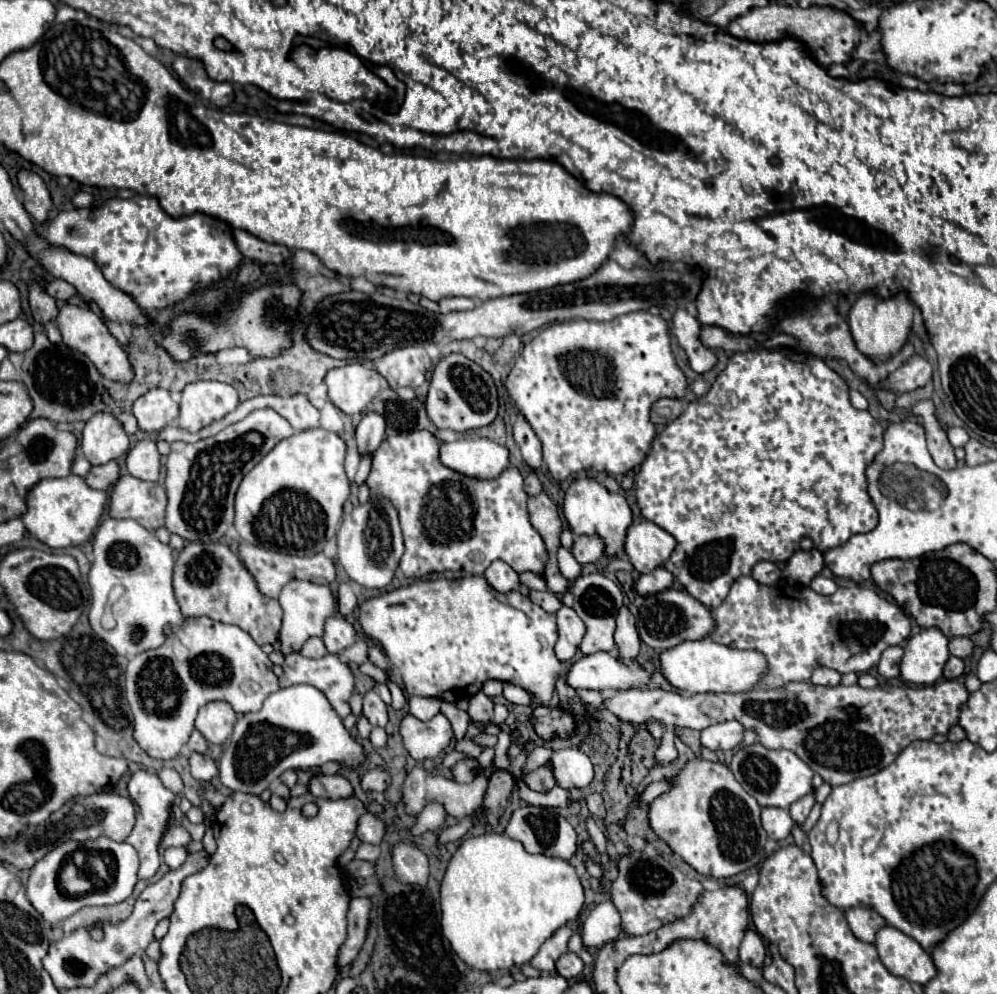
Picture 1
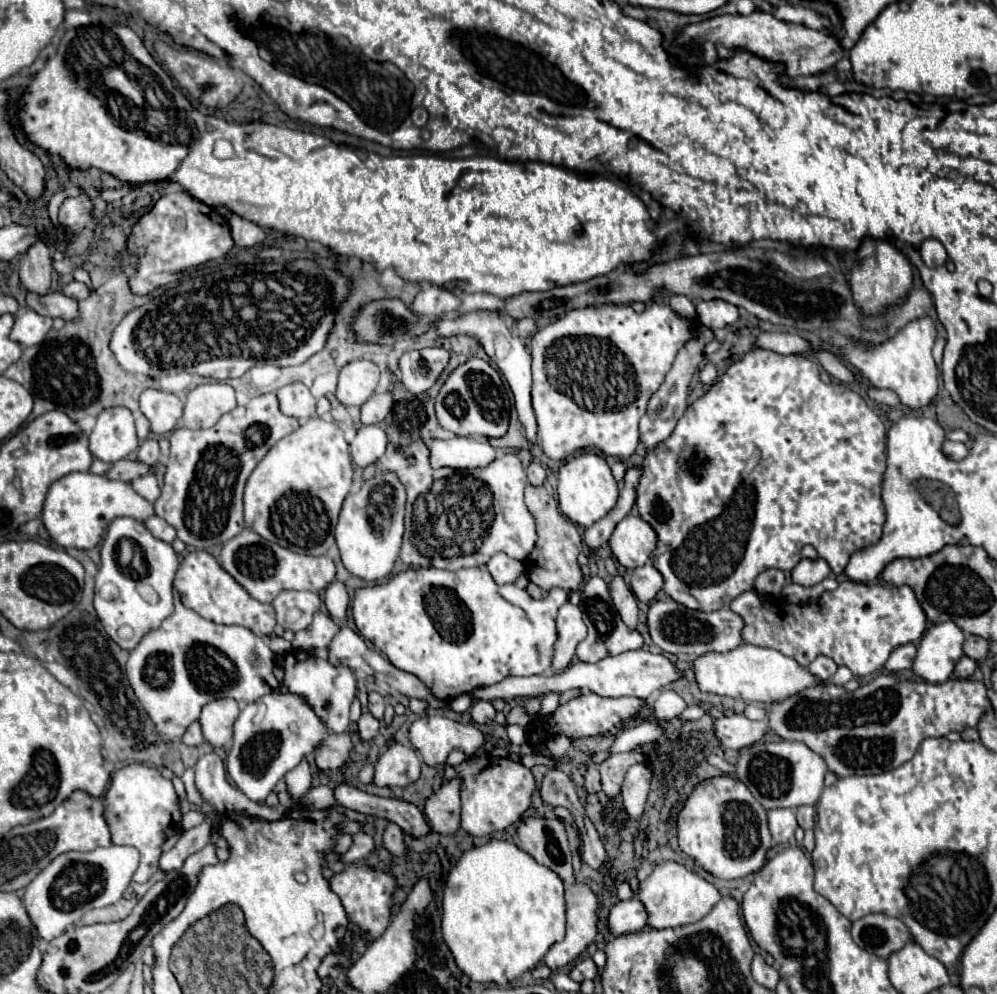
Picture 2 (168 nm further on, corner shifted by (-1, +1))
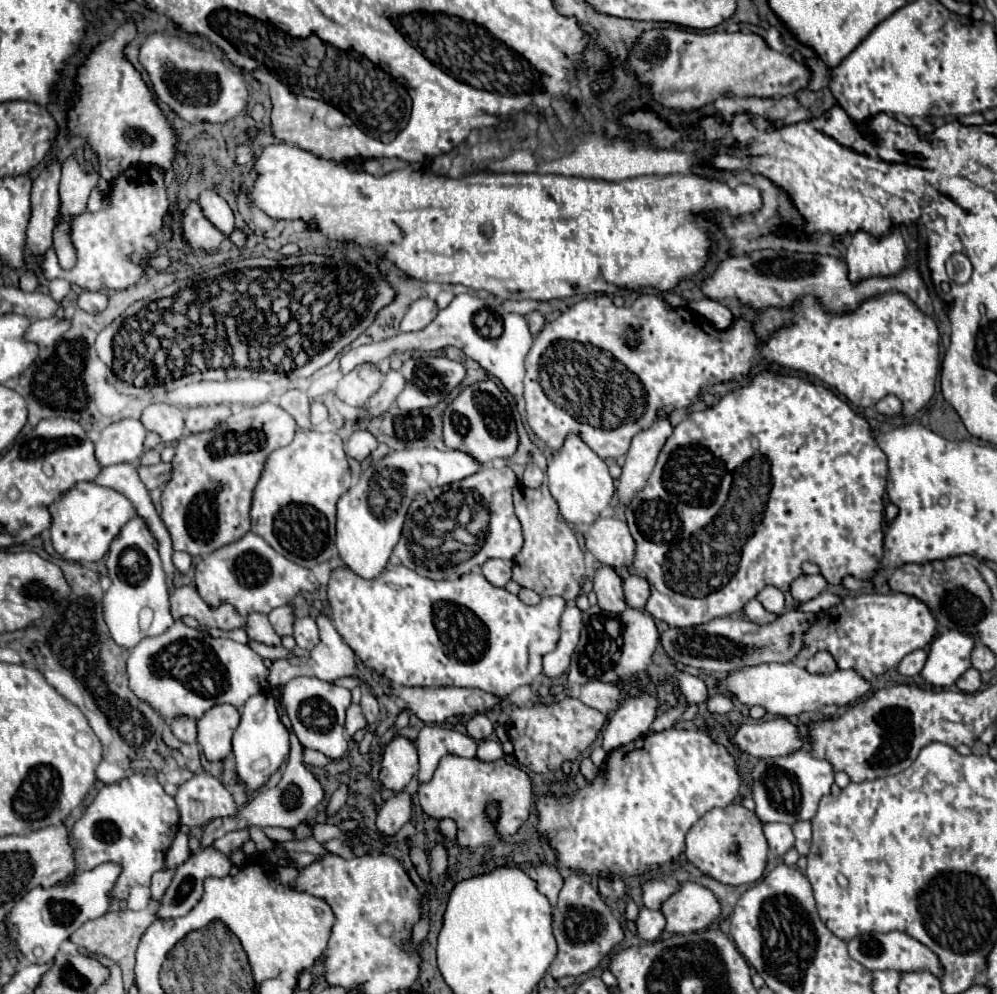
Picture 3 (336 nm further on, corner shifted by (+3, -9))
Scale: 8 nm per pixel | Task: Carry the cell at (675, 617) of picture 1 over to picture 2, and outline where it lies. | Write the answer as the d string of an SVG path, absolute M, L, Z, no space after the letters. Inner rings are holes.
M659 598L649 606L647 612L647 628L651 640L665 652L671 654L691 654L701 656L705 652L727 652L741 644L741 618L729 608L721 608L715 612L691 610L671 598Z

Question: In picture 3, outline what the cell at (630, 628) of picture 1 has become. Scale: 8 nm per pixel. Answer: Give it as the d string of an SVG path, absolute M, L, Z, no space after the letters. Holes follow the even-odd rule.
M601 566L595 572L593 590L597 594L599 608L603 608L607 612L615 612L615 614L619 614L621 610L627 608L627 604L623 600L623 586L621 584L623 584L623 580L611 566Z

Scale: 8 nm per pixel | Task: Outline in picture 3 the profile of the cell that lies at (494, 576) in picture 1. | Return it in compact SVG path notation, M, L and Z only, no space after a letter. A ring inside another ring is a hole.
M491 558L483 564L483 576L493 584L493 586L505 586L511 580L511 566L507 560Z

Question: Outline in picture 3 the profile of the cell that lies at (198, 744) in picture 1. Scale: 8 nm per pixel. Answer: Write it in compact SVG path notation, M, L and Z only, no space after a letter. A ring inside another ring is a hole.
M177 716L171 720L171 730L183 742L193 744L197 740L197 722L189 716Z

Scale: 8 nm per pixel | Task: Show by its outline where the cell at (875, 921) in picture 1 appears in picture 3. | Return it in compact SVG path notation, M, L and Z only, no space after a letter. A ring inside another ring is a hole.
M889 932L889 934L861 934L847 942L849 956L863 964L867 970L897 970L897 972L931 972L933 976L943 976L943 966L935 952L917 942L905 932Z

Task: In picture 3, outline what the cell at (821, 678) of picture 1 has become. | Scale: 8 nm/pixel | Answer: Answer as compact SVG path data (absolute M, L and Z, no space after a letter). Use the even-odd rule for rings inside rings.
M817 652L815 656L811 656L807 660L805 666L811 674L831 674L833 670L837 670L837 664L833 660L833 656L829 652Z

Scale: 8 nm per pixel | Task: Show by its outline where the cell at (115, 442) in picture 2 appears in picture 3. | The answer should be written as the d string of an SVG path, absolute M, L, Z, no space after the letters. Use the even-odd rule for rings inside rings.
M121 420L107 426L101 438L95 442L95 456L101 466L113 466L121 462L137 462L143 454L143 440L147 436L145 426L139 420Z

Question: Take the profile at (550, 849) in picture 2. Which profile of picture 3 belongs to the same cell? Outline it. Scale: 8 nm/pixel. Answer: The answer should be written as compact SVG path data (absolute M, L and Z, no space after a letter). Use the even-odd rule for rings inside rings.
M537 864L537 866L529 866L527 874L537 882L537 890L549 898L551 906L555 906L559 890L563 886L561 872L553 864Z

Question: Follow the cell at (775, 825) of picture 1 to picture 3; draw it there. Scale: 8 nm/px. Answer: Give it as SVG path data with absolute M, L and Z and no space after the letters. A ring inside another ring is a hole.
M769 822L763 826L763 832L765 832L765 838L769 842L769 852L773 856L783 856L795 844L795 838L793 838L789 824Z

